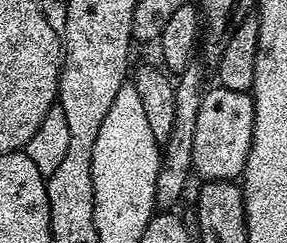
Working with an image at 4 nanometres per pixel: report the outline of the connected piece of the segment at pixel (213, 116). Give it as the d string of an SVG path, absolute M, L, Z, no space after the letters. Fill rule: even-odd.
M219 85L205 90L200 97L198 121L194 125L194 145L192 146L192 171L200 174L201 180L231 179L239 180L244 174L246 157L250 157L250 145L254 133L254 101L247 91L226 89Z

